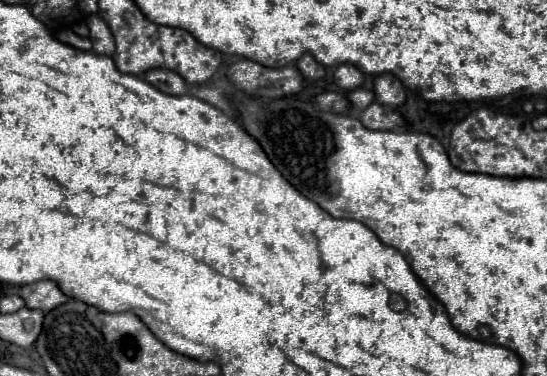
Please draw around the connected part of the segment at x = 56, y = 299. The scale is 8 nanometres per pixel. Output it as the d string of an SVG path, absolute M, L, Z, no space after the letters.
M51 279L23 285L19 295L25 299L25 305L29 309L41 309L45 313L53 311L53 307L59 307L67 299L67 295L61 291L61 287L57 287L57 283L53 283Z

